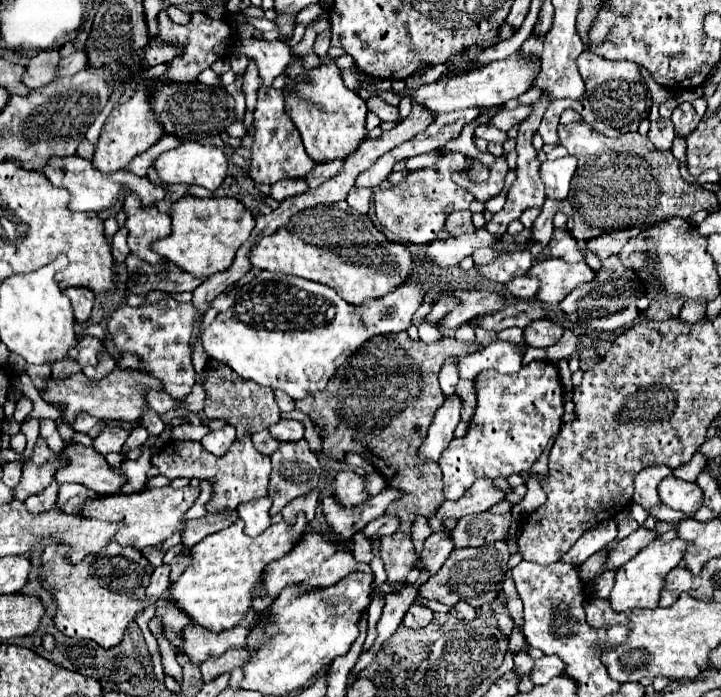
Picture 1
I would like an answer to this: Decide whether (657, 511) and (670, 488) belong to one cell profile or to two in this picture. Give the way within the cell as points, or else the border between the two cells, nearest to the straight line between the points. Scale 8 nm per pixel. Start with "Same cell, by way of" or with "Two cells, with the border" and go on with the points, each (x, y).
Two cells, with the border (662, 504), (669, 506), (670, 508), (672, 508), (672, 510), (684, 513), (685, 516)

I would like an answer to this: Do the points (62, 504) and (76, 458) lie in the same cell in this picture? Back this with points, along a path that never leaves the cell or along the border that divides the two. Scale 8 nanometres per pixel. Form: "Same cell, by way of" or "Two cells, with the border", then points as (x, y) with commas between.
Two cells, with the border (59, 485), (65, 483), (81, 484), (82, 486), (88, 488), (88, 490), (92, 490), (92, 492), (99, 494), (101, 497)

